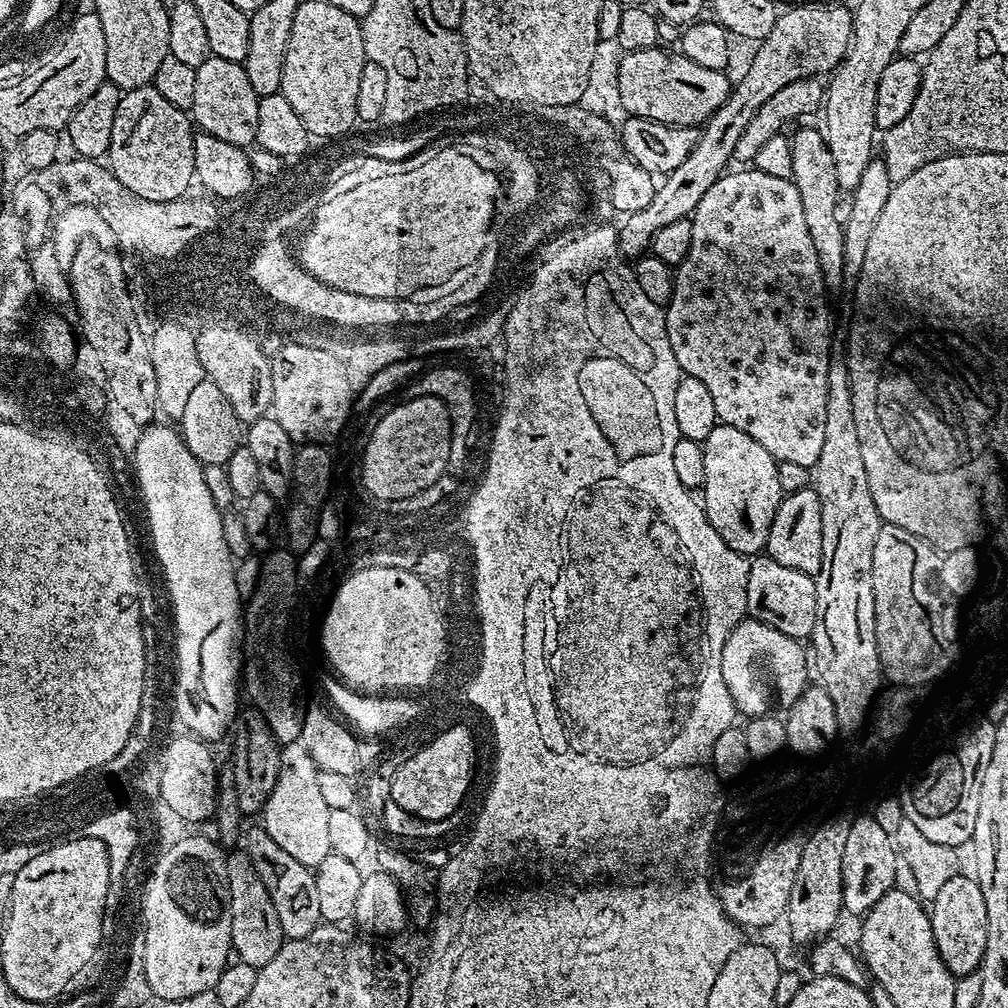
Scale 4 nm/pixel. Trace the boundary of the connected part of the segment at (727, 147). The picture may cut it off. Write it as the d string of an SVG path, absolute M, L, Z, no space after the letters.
M725 106L712 113L701 127L701 134L693 141L684 161L668 172L664 182L654 189L652 200L642 210L629 212L624 222L617 229L617 240L620 252L630 260L642 256L652 245L652 236L669 222L677 221L682 216L691 215L698 202L710 188L725 173L733 152L737 151L738 142L744 128L755 112L747 106L732 108Z

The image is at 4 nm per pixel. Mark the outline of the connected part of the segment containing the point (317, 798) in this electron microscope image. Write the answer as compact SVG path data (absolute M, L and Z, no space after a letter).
M300 739L293 744L286 744L280 750L280 765L274 790L268 796L262 809L262 826L302 866L317 869L324 858L332 851L329 839L329 809L322 798L318 786L318 774L314 758L310 758L310 750Z

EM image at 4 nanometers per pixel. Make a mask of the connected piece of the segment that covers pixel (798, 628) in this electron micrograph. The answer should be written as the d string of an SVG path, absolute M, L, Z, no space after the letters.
M760 554L749 563L746 582L748 599L747 615L760 620L766 626L786 634L790 638L803 641L811 637L816 629L816 581L802 570L790 570L782 562L774 562L767 554Z

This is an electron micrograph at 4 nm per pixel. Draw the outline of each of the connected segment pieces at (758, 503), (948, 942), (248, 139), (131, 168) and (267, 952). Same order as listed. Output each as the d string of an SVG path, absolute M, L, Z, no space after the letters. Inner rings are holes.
M723 422L715 424L710 434L702 442L702 447L706 462L702 507L704 513L708 515L710 526L718 530L726 546L730 546L736 552L741 552L746 558L755 557L768 543L768 528L772 525L772 519L782 499L776 469L778 462L766 450L766 446L758 446L758 442L750 438L750 434Z
M967 874L954 877L938 893L936 900L931 901L930 915L934 930L934 942L938 946L942 962L948 967L949 972L956 978L973 975L983 965L984 951L986 950L986 901L982 899L982 890L976 879Z
M209 55L206 62L197 66L190 116L199 131L209 132L214 138L222 138L222 142L230 142L239 148L255 145L259 101L254 86L250 86L250 78L246 78L243 64Z
M153 86L127 89L118 102L118 114L114 114L114 130L110 134L106 164L128 190L153 199L169 197L176 200L183 197L189 191L187 188L194 184L196 174L194 124L189 113L168 102Z
M237 850L232 857L227 857L224 865L226 895L228 898L228 917L230 918L230 934L232 935L232 952L235 959L242 964L249 964L260 969L278 954L285 941L282 926L278 922L278 914L274 910L274 902L270 902L270 894L258 878L258 870L250 862L247 852Z

